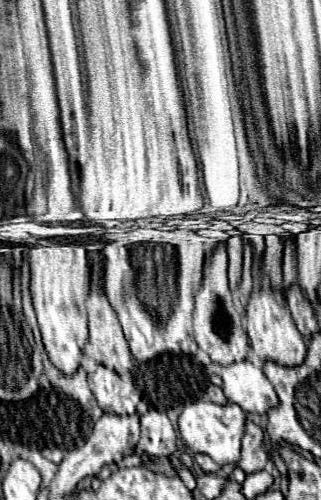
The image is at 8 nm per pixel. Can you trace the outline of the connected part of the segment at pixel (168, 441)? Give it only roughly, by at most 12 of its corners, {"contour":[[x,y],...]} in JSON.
{"contour":[[165,413],[141,415],[139,451],[173,457],[175,429]]}

